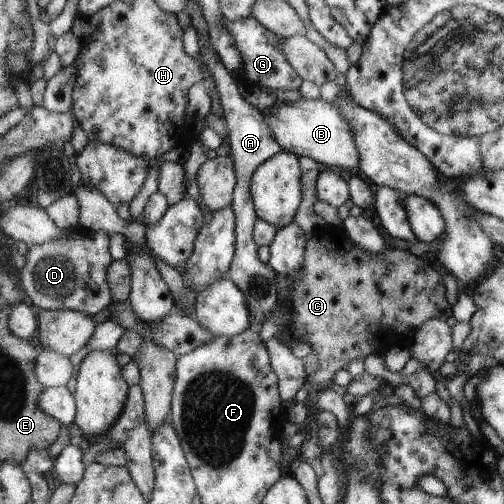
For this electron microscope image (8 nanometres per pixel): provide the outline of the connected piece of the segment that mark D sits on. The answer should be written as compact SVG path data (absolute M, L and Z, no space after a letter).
M81 227L69 228L70 235L51 242L28 246L26 262L20 271L20 284L33 302L35 309L73 309L89 316L99 314L115 302L108 281L108 266L114 261L110 251L110 233L104 230L92 231Z

